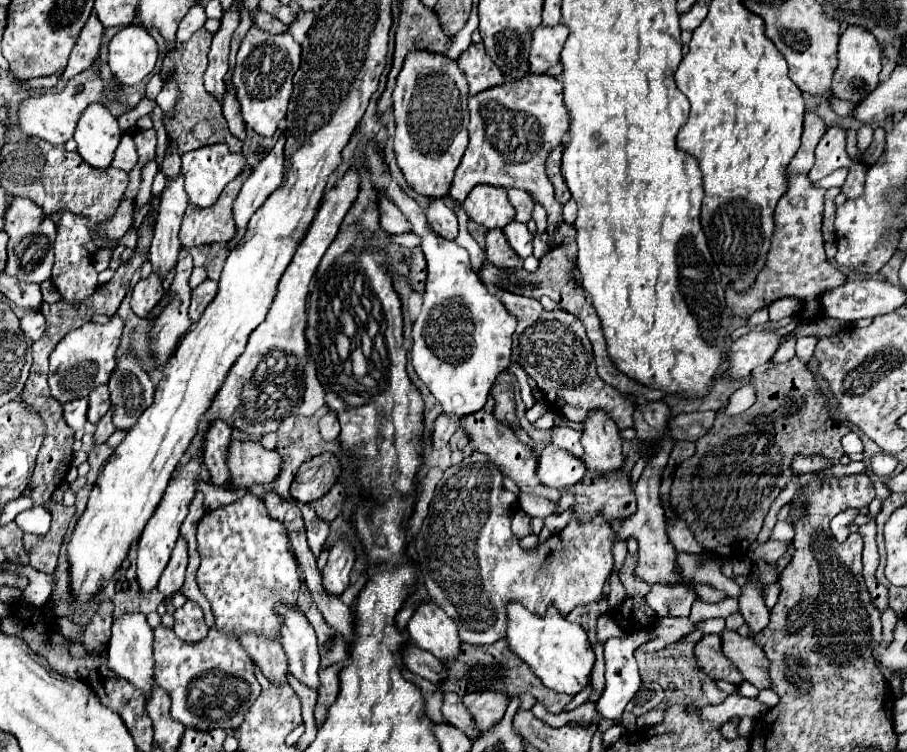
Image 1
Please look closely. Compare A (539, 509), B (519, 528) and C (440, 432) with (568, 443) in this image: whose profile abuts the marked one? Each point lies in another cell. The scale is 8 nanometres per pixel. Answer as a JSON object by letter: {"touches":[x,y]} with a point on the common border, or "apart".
{"A":"apart","B":"apart","C":"apart"}

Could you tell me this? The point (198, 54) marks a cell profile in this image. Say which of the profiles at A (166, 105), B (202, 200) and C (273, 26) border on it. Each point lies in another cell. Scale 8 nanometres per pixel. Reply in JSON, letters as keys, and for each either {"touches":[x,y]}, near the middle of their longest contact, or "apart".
{"A":{"touches":[177,97]},"B":{"touches":[223,144]},"C":"apart"}

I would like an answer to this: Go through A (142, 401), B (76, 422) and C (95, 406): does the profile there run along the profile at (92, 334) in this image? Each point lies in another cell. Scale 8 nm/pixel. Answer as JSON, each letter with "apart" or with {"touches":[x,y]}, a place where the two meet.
{"A":{"touches":[112,371]},"B":{"touches":[73,399]},"C":{"touches":[95,387]}}

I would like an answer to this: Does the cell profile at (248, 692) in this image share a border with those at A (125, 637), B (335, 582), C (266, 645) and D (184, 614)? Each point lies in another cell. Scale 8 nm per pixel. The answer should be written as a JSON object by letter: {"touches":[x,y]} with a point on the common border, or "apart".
{"A":{"touches":[153,657]},"B":"apart","C":{"touches":[245,650]},"D":{"touches":[187,641]}}

